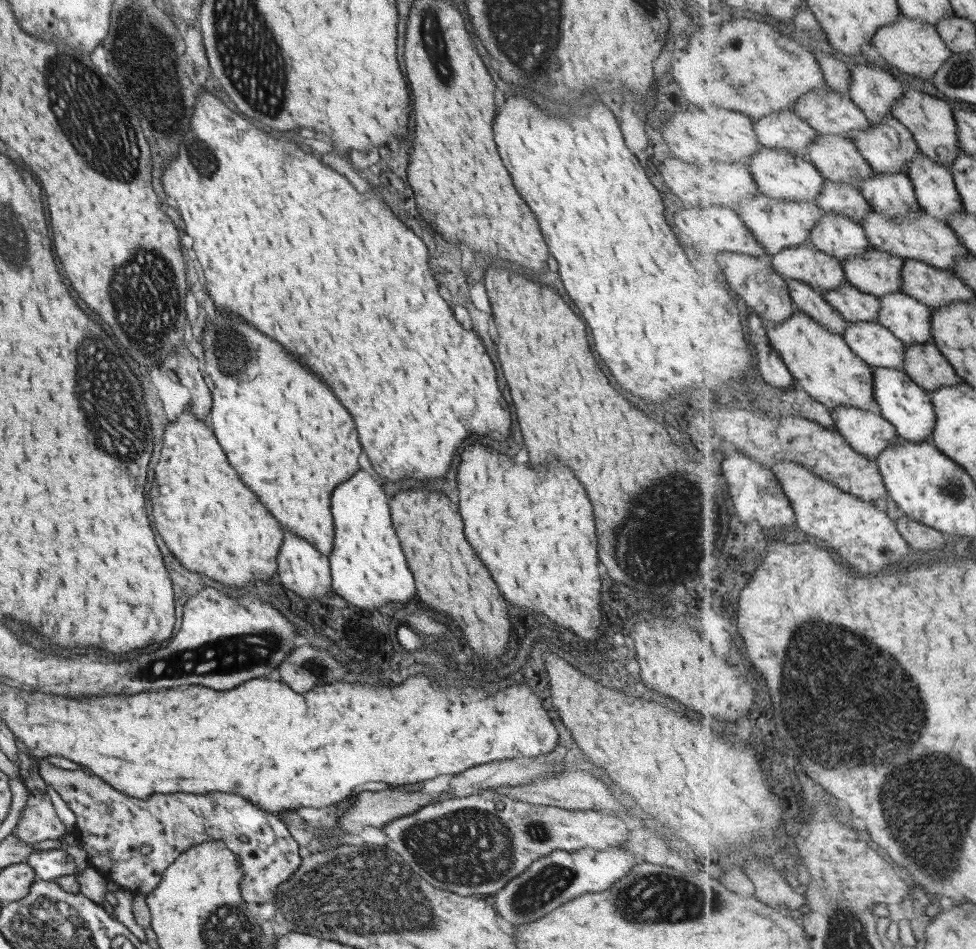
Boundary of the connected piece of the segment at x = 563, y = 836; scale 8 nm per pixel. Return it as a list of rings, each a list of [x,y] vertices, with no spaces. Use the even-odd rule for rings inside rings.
[[[490,790],[466,798],[452,798],[424,806],[415,814],[401,816],[383,826],[386,847],[394,850],[426,882],[442,890],[465,897],[494,895],[522,874],[531,862],[555,851],[574,853],[580,849],[606,850],[628,840],[630,830],[618,817],[602,816],[594,811],[565,810],[554,806],[528,804],[497,795]]]

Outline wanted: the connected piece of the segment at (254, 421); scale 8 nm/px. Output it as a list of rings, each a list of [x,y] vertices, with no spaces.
[[[216,314],[216,320],[204,328],[206,366],[203,379],[213,398],[206,422],[236,474],[258,496],[259,501],[268,506],[284,531],[299,534],[322,554],[329,556],[335,535],[331,513],[332,491],[340,486],[340,482],[352,478],[360,468],[358,456],[362,450],[354,420],[330,388],[318,376],[302,368],[278,342],[260,334],[253,326],[250,328],[236,316]]]

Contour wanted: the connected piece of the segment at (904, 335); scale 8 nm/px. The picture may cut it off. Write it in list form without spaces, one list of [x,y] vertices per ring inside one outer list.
[[[904,291],[881,298],[883,309],[879,323],[894,330],[908,344],[935,343],[933,335],[934,310]]]

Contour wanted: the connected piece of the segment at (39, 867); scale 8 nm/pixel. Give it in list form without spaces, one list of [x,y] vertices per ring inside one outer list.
[[[65,850],[34,852],[28,856],[27,863],[34,869],[38,880],[45,881],[54,881],[58,876],[72,875],[77,866]]]

